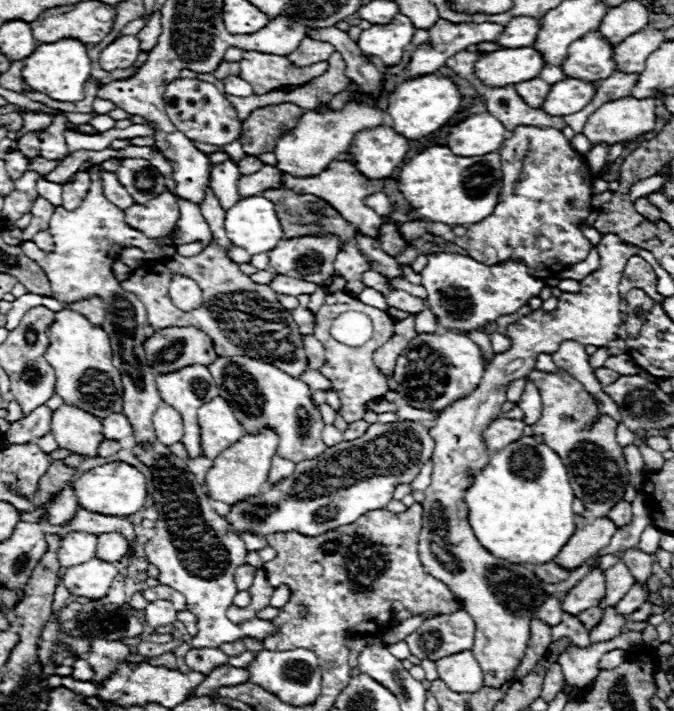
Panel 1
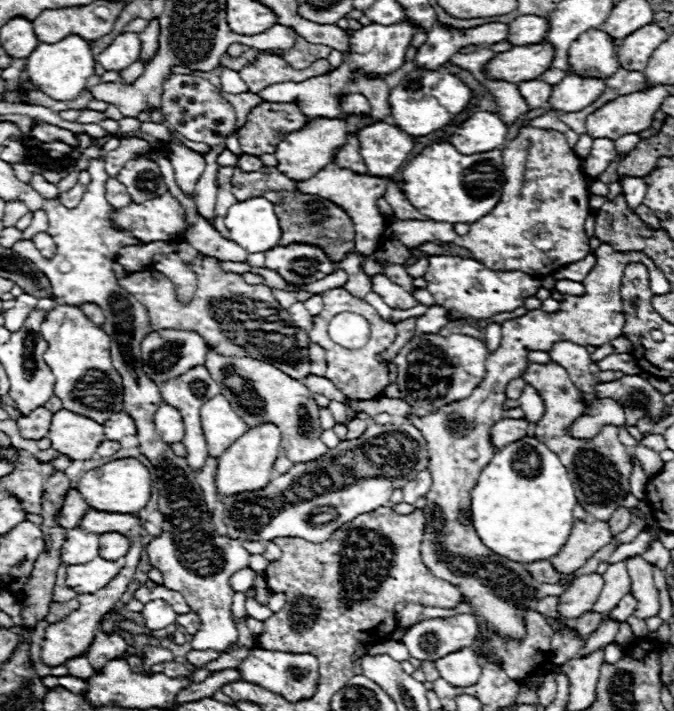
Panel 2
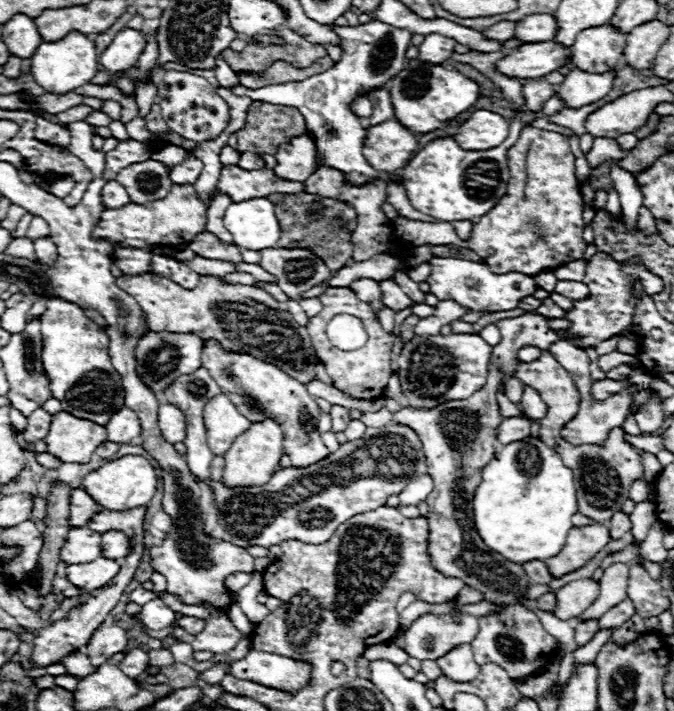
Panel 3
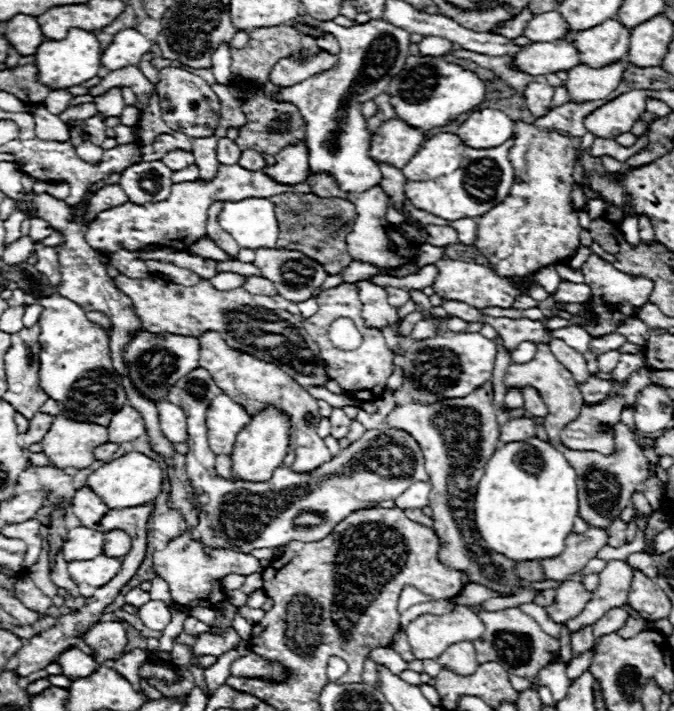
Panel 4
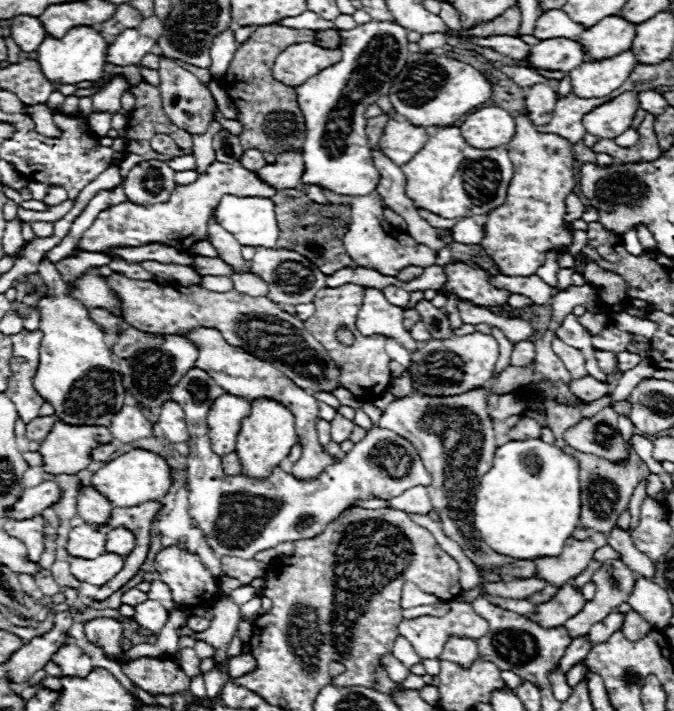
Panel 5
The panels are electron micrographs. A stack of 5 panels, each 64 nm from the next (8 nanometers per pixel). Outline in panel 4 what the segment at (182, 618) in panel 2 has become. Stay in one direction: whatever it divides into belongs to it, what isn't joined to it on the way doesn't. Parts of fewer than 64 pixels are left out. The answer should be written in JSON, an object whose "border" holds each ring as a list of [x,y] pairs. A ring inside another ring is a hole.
{"border":[[[188,616],[188,618],[186,618],[186,622],[184,622],[184,632],[186,632],[186,634],[198,636],[198,634],[204,634],[204,632],[208,632],[208,630],[210,630],[210,626],[208,626],[208,624],[204,624],[204,622],[200,622],[198,618]]]}

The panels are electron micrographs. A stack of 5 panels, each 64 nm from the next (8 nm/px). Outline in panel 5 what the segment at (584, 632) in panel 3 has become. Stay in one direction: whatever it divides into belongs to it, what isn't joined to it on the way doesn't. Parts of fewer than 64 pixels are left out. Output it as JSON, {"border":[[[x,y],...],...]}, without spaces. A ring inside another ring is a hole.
{"border":[[[580,636],[580,638],[572,638],[570,646],[568,646],[568,652],[564,654],[564,658],[560,658],[560,664],[558,668],[566,674],[572,666],[576,666],[582,658],[586,658],[586,654],[590,652],[592,644],[588,640],[588,636]]]}

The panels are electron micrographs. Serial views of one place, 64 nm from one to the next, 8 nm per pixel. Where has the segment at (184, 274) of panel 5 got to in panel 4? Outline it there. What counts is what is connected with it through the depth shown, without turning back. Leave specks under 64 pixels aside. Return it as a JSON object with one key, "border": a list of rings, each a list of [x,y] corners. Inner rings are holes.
{"border":[[[146,260],[146,266],[148,266],[148,270],[150,270],[152,274],[162,276],[162,278],[166,278],[166,280],[170,280],[170,282],[176,282],[176,284],[182,284],[182,286],[192,286],[192,284],[196,284],[196,282],[202,280],[196,272],[192,272],[192,270],[188,270],[188,268],[178,268],[178,266],[168,264],[168,262]]]}

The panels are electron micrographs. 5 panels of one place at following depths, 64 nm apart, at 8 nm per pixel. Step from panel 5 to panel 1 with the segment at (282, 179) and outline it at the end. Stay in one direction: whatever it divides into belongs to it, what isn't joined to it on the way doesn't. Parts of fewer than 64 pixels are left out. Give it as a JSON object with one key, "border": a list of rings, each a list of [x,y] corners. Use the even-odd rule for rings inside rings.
{"border":[[[386,84],[386,94],[378,100],[376,106],[372,106],[372,102],[366,98],[366,104],[356,104],[350,102],[346,108],[336,110],[336,112],[310,112],[306,110],[298,122],[298,126],[286,134],[284,138],[280,138],[276,142],[274,154],[276,154],[276,168],[292,174],[292,176],[300,176],[300,178],[308,178],[312,174],[320,174],[320,170],[324,170],[324,166],[328,166],[332,160],[338,158],[338,154],[344,154],[344,150],[348,150],[352,136],[364,128],[374,128],[382,124],[382,112],[388,106],[388,92],[394,90],[392,84]]]}

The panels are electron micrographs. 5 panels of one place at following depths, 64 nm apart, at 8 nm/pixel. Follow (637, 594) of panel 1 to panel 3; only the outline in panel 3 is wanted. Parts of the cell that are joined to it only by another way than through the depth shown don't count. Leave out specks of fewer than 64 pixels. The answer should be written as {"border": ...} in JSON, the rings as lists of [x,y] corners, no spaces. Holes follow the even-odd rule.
{"border":[[[626,598],[624,602],[620,602],[618,606],[614,606],[612,610],[608,610],[608,614],[604,614],[600,618],[600,630],[614,630],[618,626],[622,626],[624,622],[628,622],[634,614],[634,606],[630,602],[630,598]]]}

